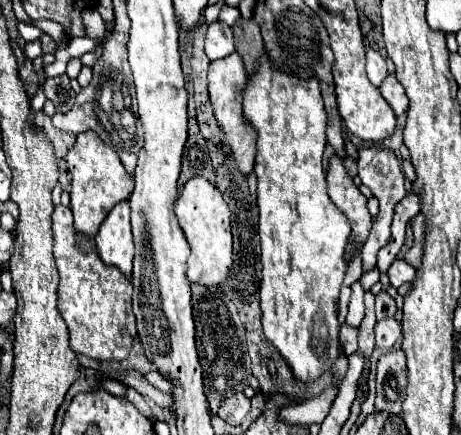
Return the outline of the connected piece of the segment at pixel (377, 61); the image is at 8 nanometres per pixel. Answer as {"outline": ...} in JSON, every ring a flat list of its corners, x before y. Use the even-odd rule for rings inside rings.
{"outline":[[368,47,366,49,366,71,368,71,368,79,378,87,384,77,388,75,388,69,386,69,386,59,382,57,382,53,378,49,372,49]]}

